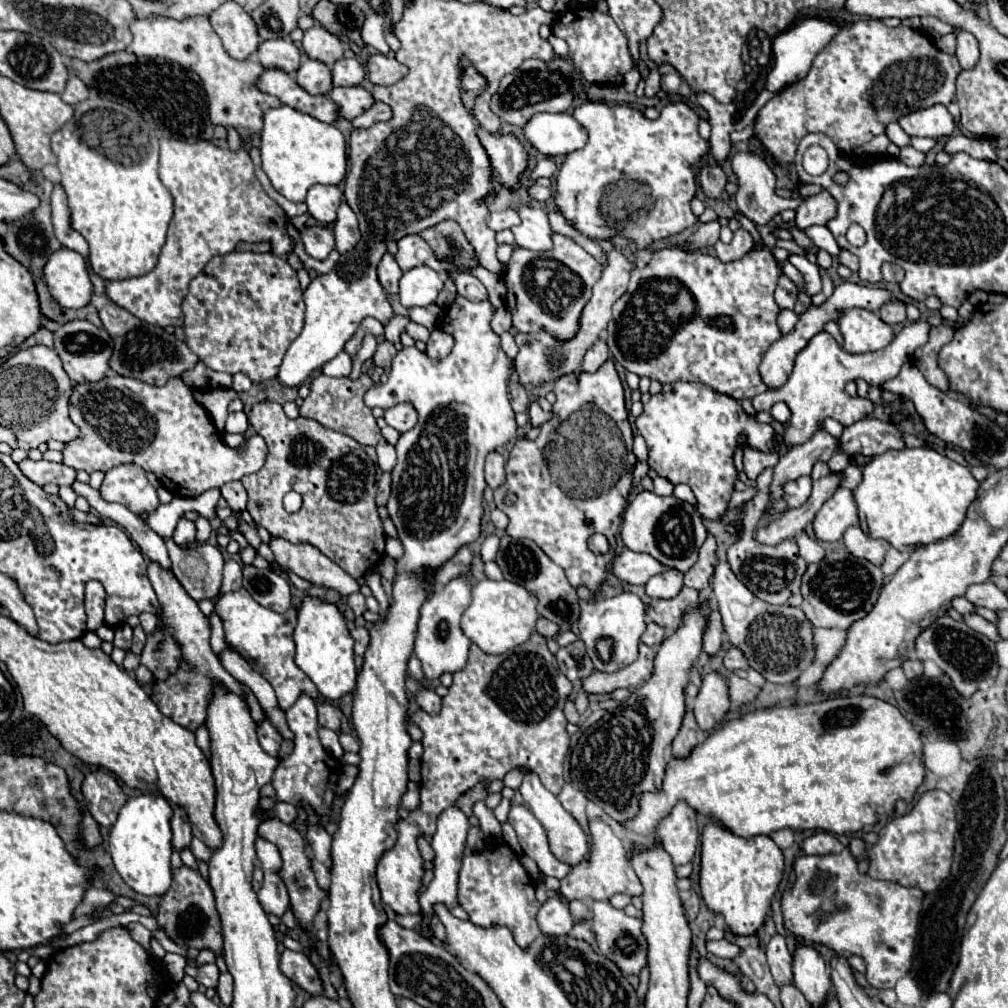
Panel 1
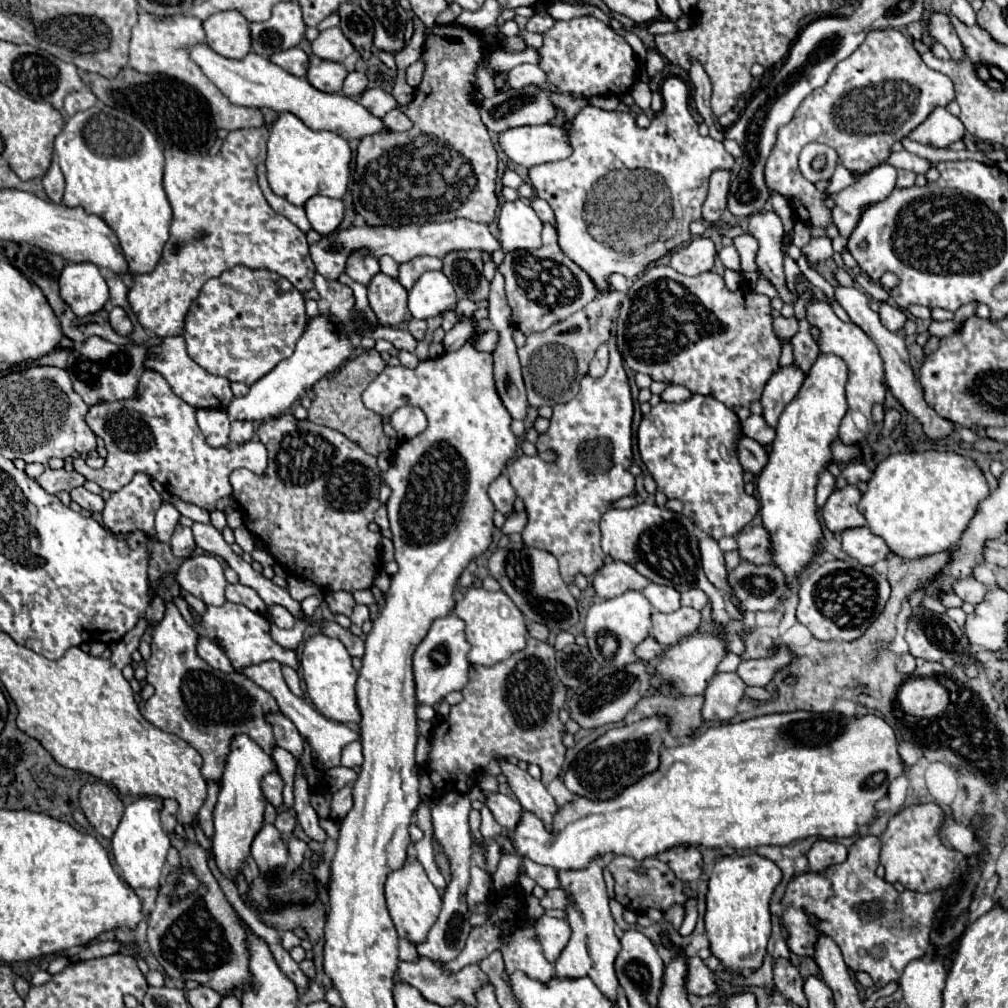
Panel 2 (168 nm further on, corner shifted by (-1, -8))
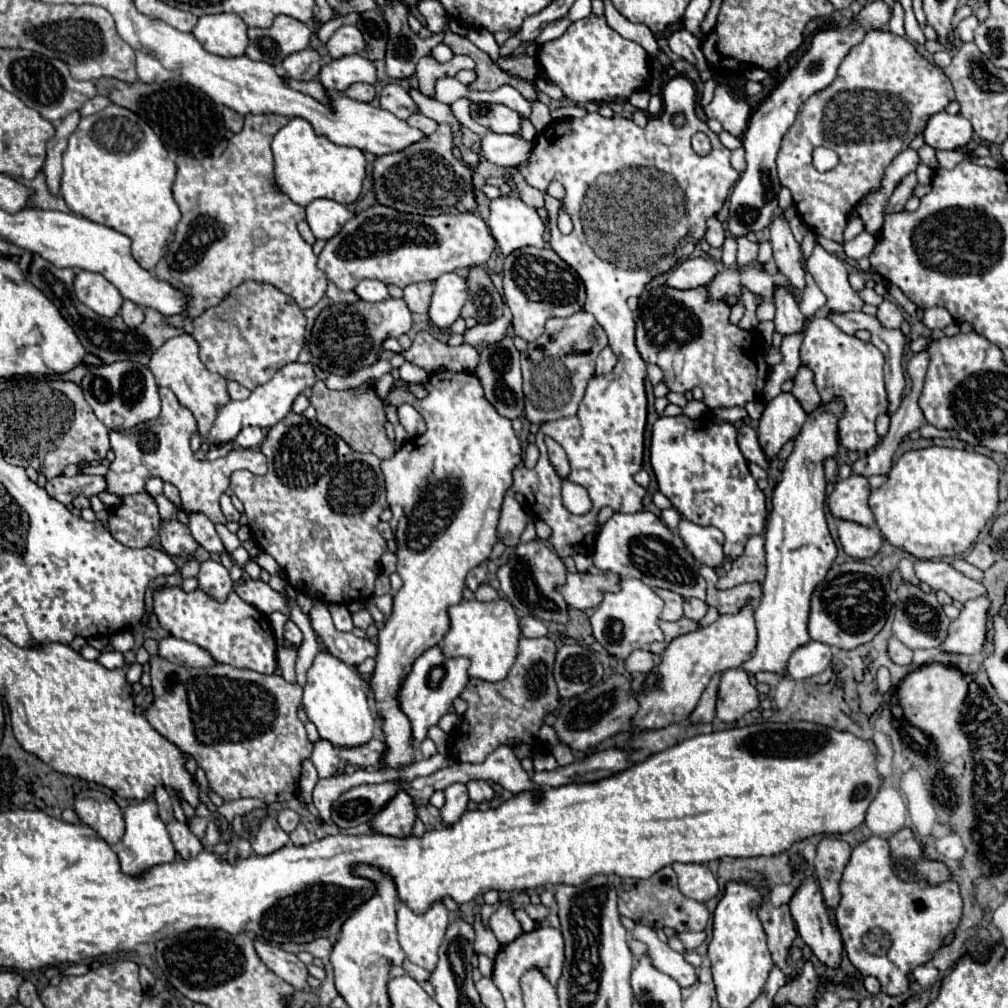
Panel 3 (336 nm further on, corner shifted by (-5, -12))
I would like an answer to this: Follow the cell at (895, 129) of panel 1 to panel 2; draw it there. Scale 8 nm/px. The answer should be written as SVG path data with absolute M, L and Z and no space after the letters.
M903 138L901 140L905 150L911 152L911 154L917 154L925 160L929 160L931 164L937 164L937 162L943 162L943 160L976 160L984 164L991 164L992 161L988 159L981 152L969 152L969 150L961 150L961 152L955 152L955 150L949 150L949 148L933 148L933 146L925 146L925 144L919 144L919 142L913 142L909 138Z

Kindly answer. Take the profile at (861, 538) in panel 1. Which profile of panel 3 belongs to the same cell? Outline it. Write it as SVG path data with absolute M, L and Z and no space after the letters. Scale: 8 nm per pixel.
M839 520L839 540L843 550L855 560L873 558L883 546L883 538L879 532L845 520Z

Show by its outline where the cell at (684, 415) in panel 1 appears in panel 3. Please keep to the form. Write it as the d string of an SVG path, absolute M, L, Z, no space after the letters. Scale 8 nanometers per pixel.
M685 414L681 416L661 416L653 424L651 430L651 466L657 476L659 490L671 500L671 504L693 524L699 526L717 526L725 534L725 556L737 558L743 554L743 546L749 536L761 534L765 526L767 506L765 494L757 488L755 478L747 468L747 460L743 458L737 446L737 430L731 422L709 422L709 420L691 420Z

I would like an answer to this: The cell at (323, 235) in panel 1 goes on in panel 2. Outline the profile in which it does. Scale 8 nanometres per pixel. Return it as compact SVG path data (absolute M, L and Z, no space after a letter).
M453 218L447 222L425 222L425 224L403 224L399 228L393 226L369 226L369 224L359 224L351 226L347 230L339 230L335 240L329 236L323 236L317 244L311 246L311 258L315 262L315 268L325 280L337 280L347 266L347 258L353 252L367 250L369 256L379 260L381 256L391 256L397 264L411 262L417 256L435 256L443 258L449 252L455 250L485 250L485 252L495 252L501 246L499 240L489 232L487 224L479 224L467 218Z

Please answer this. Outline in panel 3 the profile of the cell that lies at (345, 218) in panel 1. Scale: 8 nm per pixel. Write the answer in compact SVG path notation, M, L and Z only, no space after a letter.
M365 278L357 284L355 292L359 294L361 300L365 302L381 302L385 298L389 298L389 292L387 292L387 286L383 282L377 282L377 280L371 280L371 278Z

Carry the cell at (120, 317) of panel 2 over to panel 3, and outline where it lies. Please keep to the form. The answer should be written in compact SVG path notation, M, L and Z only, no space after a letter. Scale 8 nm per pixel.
M125 300L121 308L121 318L127 326L139 326L143 322L143 308L131 300Z

